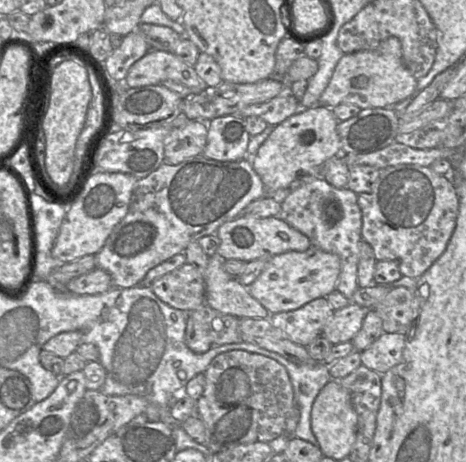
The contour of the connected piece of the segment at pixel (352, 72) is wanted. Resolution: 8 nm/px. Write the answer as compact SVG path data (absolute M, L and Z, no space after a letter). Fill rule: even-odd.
M391 36L375 49L344 54L321 94L318 105L333 108L340 104L352 104L361 110L385 108L410 97L416 90L417 81L403 62L400 40Z

